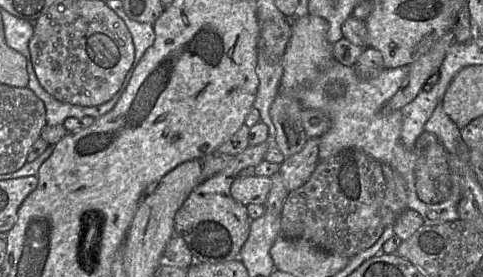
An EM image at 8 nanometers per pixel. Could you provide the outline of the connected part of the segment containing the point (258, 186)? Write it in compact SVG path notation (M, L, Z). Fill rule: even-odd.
M238 176L230 187L232 197L247 206L266 205L272 187L272 180L265 176Z

